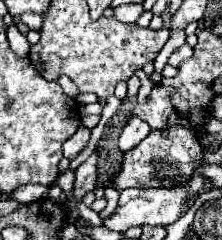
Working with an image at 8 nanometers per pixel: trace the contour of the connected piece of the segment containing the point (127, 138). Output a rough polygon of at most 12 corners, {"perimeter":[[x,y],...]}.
{"perimeter":[[130,116],[124,126],[120,150],[128,152],[148,136],[150,128],[144,120]]}

